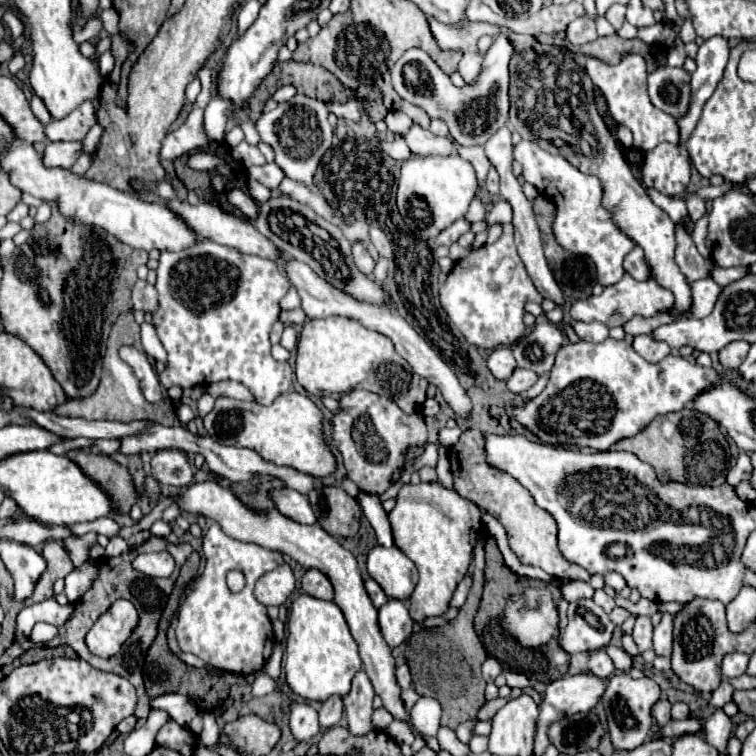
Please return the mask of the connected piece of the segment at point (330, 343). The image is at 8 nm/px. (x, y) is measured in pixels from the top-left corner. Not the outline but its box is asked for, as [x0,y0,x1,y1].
[296,316,428,412]

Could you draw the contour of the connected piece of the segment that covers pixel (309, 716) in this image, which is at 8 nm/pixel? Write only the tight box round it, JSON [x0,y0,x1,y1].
[290,702,320,740]

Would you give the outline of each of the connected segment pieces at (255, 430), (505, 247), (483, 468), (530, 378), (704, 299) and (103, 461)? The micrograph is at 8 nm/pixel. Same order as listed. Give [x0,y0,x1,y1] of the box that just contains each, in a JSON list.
[[204,392,334,476],[440,224,544,350],[448,428,590,580],[506,368,538,394],[690,276,722,318],[66,448,136,514]]

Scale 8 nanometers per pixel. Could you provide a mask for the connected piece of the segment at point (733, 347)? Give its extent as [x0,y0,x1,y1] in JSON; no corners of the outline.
[720,340,750,370]

